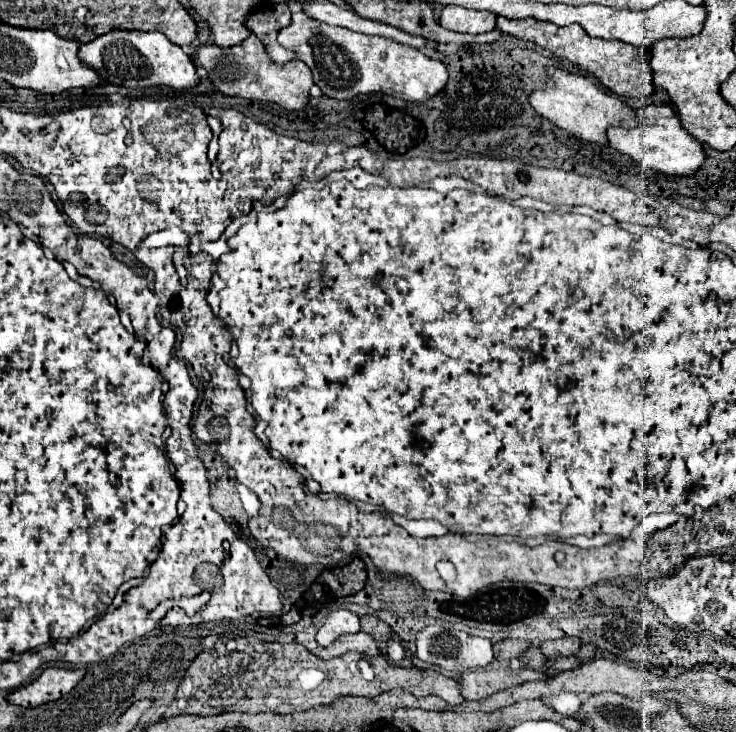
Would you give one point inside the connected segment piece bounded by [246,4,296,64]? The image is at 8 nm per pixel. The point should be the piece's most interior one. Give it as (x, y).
(266, 21)

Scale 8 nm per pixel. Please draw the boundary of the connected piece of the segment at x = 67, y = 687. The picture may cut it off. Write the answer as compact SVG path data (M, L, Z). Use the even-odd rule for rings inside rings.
M46 668L40 678L8 694L10 704L24 708L34 708L44 702L58 700L68 694L82 678L86 670L64 670L64 668Z

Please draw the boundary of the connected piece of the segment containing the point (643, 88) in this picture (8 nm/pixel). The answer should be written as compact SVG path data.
M498 16L498 26L500 32L510 34L514 38L530 40L538 44L540 48L552 52L558 58L564 58L572 64L578 64L582 70L594 74L608 90L620 94L620 96L632 96L632 98L646 98L654 92L652 84L652 68L650 68L650 52L644 48L636 48L632 44L624 44L618 40L600 40L600 38L590 38L584 28L570 24L568 28L560 28L552 22L540 22L534 18L524 18L524 20L508 20L504 16Z

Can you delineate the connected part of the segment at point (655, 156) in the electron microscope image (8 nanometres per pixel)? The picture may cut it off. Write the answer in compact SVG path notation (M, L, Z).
M642 106L638 112L638 126L636 128L608 128L608 140L610 146L620 150L622 154L628 154L636 162L640 162L646 168L652 168L660 174L676 174L676 176L690 176L694 174L702 162L704 152L702 144L694 140L694 136L688 136L680 124L680 116L670 106Z

